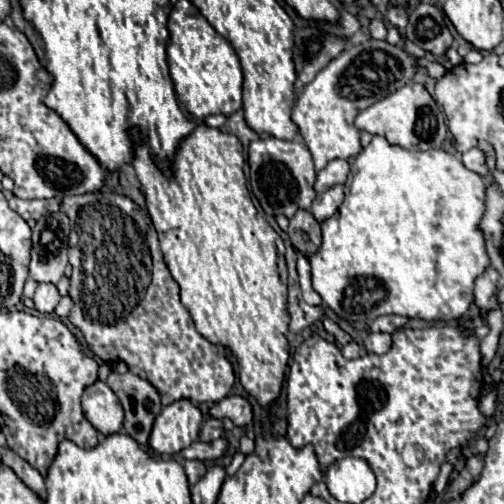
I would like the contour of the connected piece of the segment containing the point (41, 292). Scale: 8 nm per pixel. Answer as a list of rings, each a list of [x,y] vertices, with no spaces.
[[[38,284],[36,288],[36,294],[34,294],[34,304],[36,304],[36,310],[42,312],[42,314],[52,314],[56,304],[60,302],[60,294],[58,294],[58,288],[54,284]]]

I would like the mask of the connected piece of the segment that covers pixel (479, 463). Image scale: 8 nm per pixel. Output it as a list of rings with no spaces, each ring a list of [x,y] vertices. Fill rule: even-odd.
[[[470,456],[470,458],[466,460],[466,468],[468,468],[472,480],[478,480],[478,478],[480,478],[482,466],[484,466],[484,458],[482,458],[482,456]]]

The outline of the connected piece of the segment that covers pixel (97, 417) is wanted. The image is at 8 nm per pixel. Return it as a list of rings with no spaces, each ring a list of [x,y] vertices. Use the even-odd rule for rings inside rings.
[[[96,380],[92,386],[86,386],[82,394],[82,410],[90,424],[104,436],[114,434],[122,428],[122,406],[116,394],[102,380]]]

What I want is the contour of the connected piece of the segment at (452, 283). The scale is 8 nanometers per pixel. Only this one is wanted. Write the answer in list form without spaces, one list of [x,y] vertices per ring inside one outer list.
[[[374,136],[372,142],[366,148],[362,148],[356,160],[352,160],[352,170],[348,174],[344,192],[346,192],[344,204],[338,208],[338,212],[332,218],[322,222],[322,236],[324,236],[322,248],[310,258],[312,286],[322,296],[324,304],[328,304],[340,318],[350,320],[350,322],[368,322],[384,314],[398,314],[398,316],[420,318],[428,322],[438,322],[438,320],[448,322],[448,320],[456,320],[464,316],[474,300],[474,280],[490,266],[490,258],[484,246],[484,232],[478,228],[486,210],[484,178],[476,172],[470,172],[456,154],[450,154],[446,150],[438,148],[438,150],[426,150],[426,152],[408,152],[404,148],[390,146],[384,136]]]

